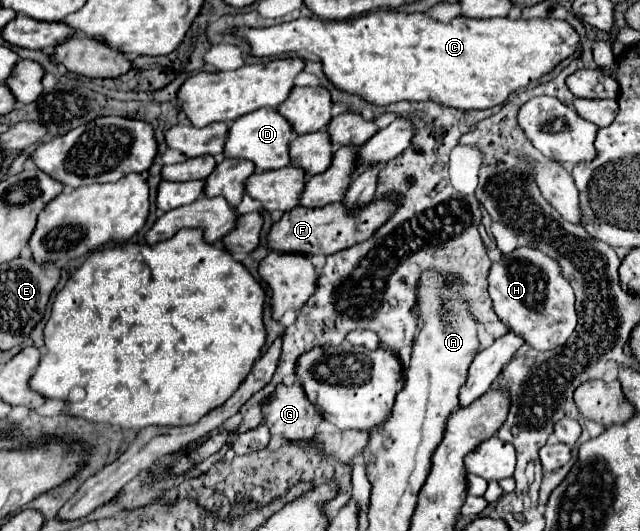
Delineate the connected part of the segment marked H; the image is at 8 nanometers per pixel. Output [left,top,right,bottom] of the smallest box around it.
[489,248,577,350]

